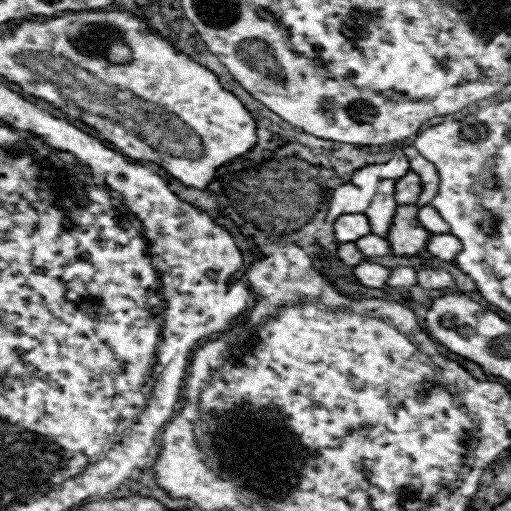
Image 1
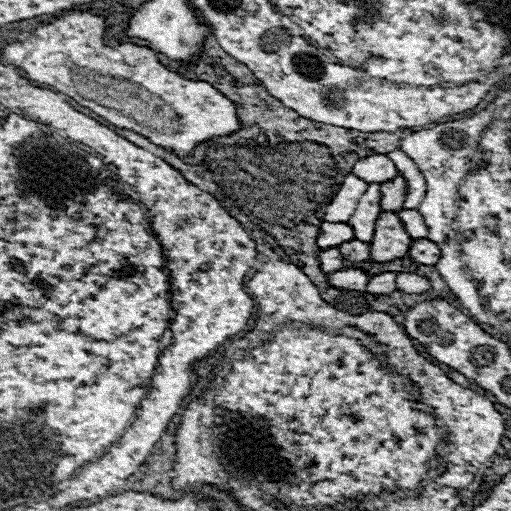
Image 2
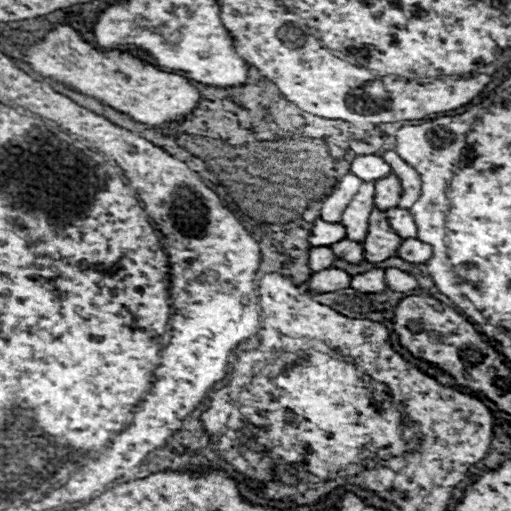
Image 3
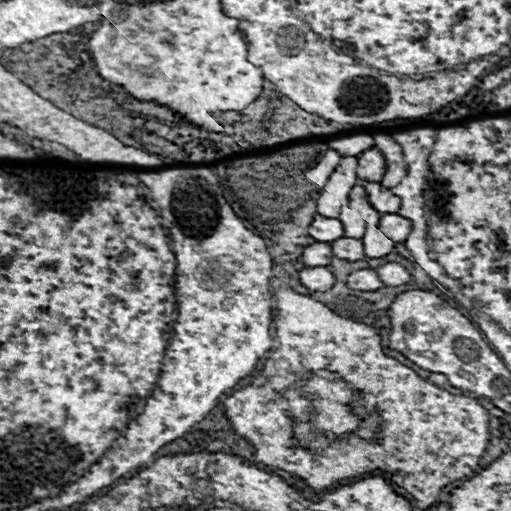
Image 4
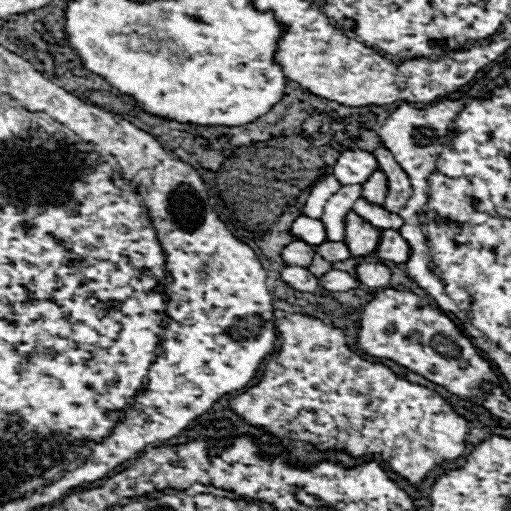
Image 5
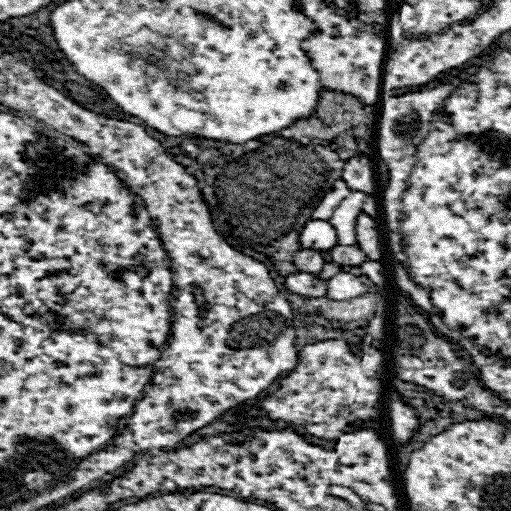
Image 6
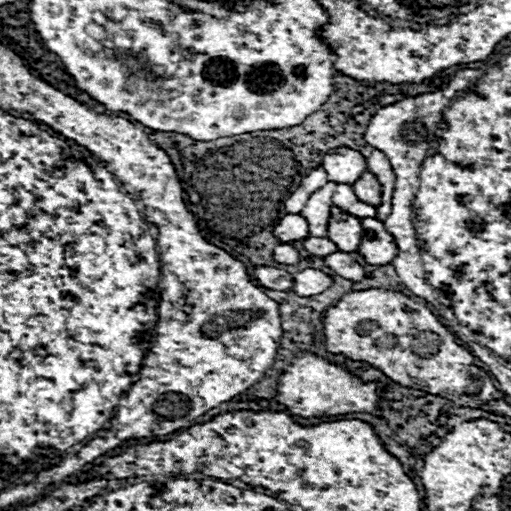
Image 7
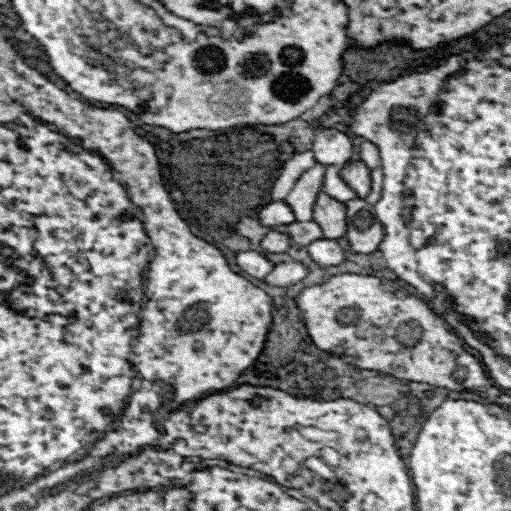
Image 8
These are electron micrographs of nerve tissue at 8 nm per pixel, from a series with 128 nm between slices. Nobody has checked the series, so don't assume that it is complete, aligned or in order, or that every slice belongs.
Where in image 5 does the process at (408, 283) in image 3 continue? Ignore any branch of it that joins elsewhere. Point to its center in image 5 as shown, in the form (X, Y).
(373, 275)

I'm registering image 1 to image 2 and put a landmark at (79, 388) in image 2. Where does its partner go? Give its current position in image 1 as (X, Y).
(72, 395)

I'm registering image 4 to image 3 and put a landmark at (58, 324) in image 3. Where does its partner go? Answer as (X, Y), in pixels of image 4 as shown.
(66, 324)

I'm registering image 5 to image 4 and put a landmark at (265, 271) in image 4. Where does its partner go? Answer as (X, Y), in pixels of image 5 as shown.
(257, 273)

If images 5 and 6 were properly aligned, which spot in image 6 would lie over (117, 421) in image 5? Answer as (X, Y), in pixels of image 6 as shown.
(122, 429)

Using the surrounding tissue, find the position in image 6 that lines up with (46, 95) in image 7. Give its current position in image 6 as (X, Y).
(52, 103)

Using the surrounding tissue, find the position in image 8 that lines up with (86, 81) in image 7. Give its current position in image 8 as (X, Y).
(80, 68)

